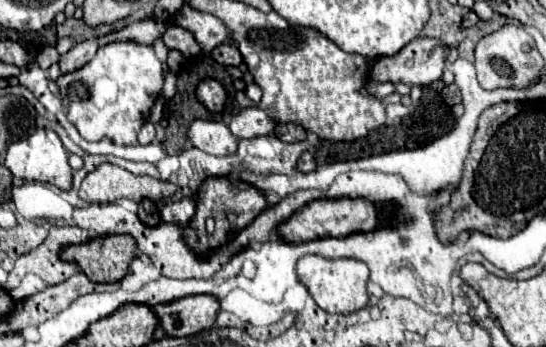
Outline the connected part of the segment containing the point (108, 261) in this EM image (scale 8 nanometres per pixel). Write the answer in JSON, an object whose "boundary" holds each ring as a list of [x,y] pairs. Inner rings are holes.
{"boundary":[[[127,234],[99,236],[59,252],[65,262],[75,262],[91,282],[119,282],[133,262],[135,240]]]}

